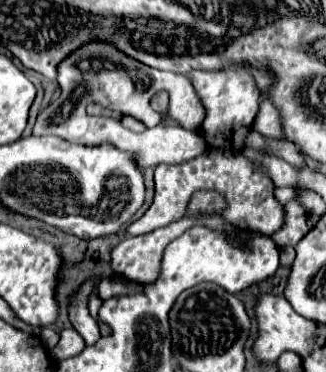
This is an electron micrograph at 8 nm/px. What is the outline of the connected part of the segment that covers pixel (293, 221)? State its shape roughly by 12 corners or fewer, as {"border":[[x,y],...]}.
{"border":[[298,199],[284,205],[284,225],[270,235],[276,247],[296,245],[306,233],[306,209]]}

